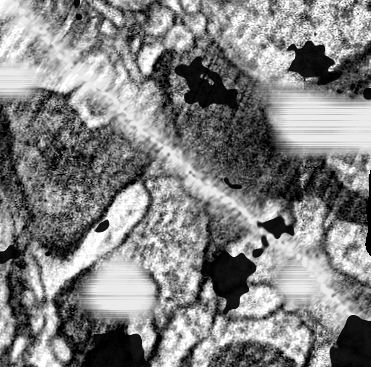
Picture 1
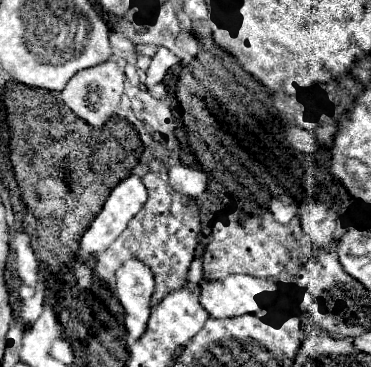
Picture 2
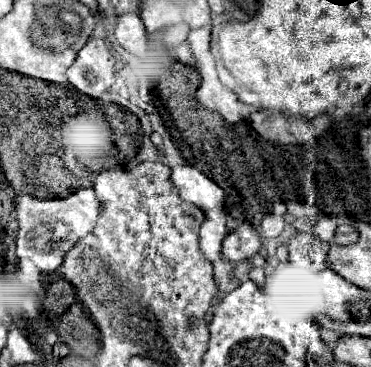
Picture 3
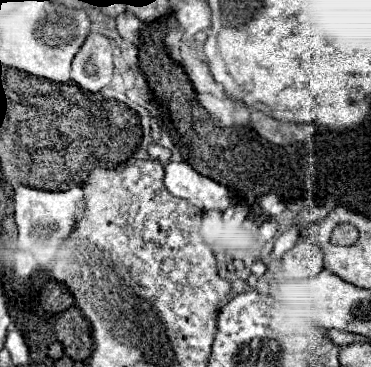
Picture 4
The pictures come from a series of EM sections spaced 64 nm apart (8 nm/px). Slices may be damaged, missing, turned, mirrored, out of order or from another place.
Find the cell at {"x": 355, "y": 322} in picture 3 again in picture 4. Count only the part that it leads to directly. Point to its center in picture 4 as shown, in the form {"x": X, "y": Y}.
{"x": 331, "y": 303}

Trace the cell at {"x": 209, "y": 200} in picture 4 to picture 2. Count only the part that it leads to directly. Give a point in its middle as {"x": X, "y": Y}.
{"x": 193, "y": 183}

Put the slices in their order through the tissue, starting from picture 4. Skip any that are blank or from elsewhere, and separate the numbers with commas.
4, 3, 1, 2

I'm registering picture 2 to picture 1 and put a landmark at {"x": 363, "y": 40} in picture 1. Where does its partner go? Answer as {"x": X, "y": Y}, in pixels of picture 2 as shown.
{"x": 369, "y": 47}

